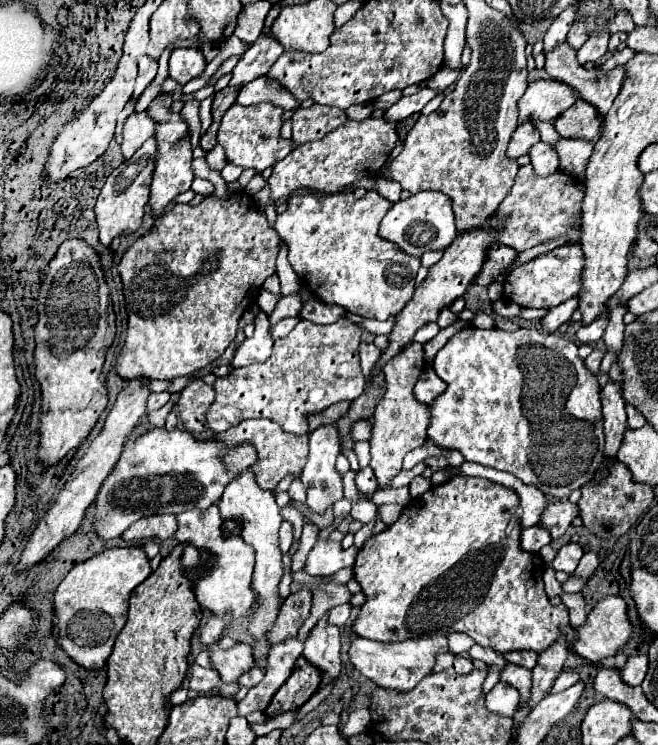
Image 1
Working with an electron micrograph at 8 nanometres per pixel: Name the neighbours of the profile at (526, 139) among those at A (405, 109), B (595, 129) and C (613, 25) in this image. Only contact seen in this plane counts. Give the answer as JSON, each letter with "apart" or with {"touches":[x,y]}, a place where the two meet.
{"A":"apart","B":"apart","C":"apart"}

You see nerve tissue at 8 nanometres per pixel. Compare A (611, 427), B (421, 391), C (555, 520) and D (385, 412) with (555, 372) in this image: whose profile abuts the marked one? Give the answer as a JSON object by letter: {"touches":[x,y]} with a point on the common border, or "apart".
{"A":{"touches":[602,423]},"B":{"touches":[441,379]},"C":{"touches":[559,498]},"D":{"touches":[430,421]}}

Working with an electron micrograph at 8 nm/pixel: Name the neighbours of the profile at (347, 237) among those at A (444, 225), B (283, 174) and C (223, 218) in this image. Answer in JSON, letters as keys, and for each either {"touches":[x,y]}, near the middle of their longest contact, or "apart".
{"A":{"touches":[389,240]},"B":{"touches":[336,192]},"C":{"touches":[278,233]}}

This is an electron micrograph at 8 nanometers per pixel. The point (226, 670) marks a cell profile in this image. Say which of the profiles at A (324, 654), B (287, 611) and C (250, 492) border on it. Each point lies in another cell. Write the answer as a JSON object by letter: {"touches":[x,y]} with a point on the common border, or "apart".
{"A":"apart","B":"apart","C":{"touches":[254,657]}}

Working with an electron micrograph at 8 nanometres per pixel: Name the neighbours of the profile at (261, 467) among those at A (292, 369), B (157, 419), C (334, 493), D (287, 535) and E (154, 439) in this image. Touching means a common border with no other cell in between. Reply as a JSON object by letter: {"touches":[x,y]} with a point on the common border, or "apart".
{"A":{"touches":[267,419]},"B":"apart","C":{"touches":[307,456]},"D":"apart","E":{"touches":[239,444]}}

